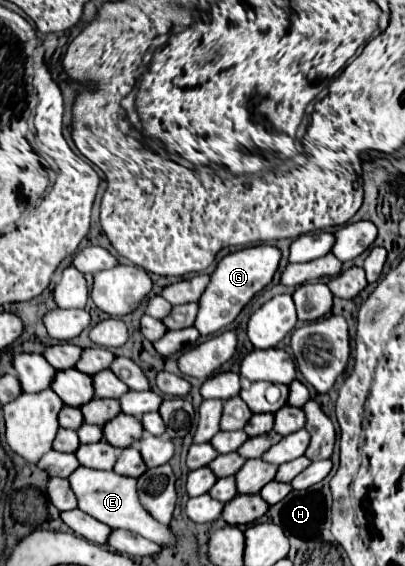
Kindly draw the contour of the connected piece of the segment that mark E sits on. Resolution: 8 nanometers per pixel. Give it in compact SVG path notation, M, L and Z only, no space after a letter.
M77 467L69 477L67 477L73 495L77 497L77 507L99 519L101 523L109 525L109 527L119 527L119 529L127 529L131 533L139 533L159 545L171 545L173 543L173 533L169 531L167 525L159 525L155 523L147 511L143 511L143 507L137 501L137 487L135 487L135 479L131 477L123 477L123 475L115 475L115 471L99 471L99 469L89 469L89 467Z

